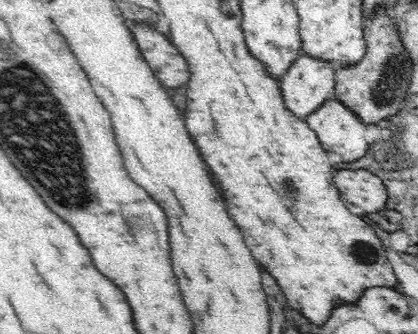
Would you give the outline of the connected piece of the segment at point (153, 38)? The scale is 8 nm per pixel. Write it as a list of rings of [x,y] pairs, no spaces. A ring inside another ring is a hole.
[[[147,22],[131,26],[132,35],[153,74],[168,89],[176,89],[188,83],[188,60],[164,33]]]

